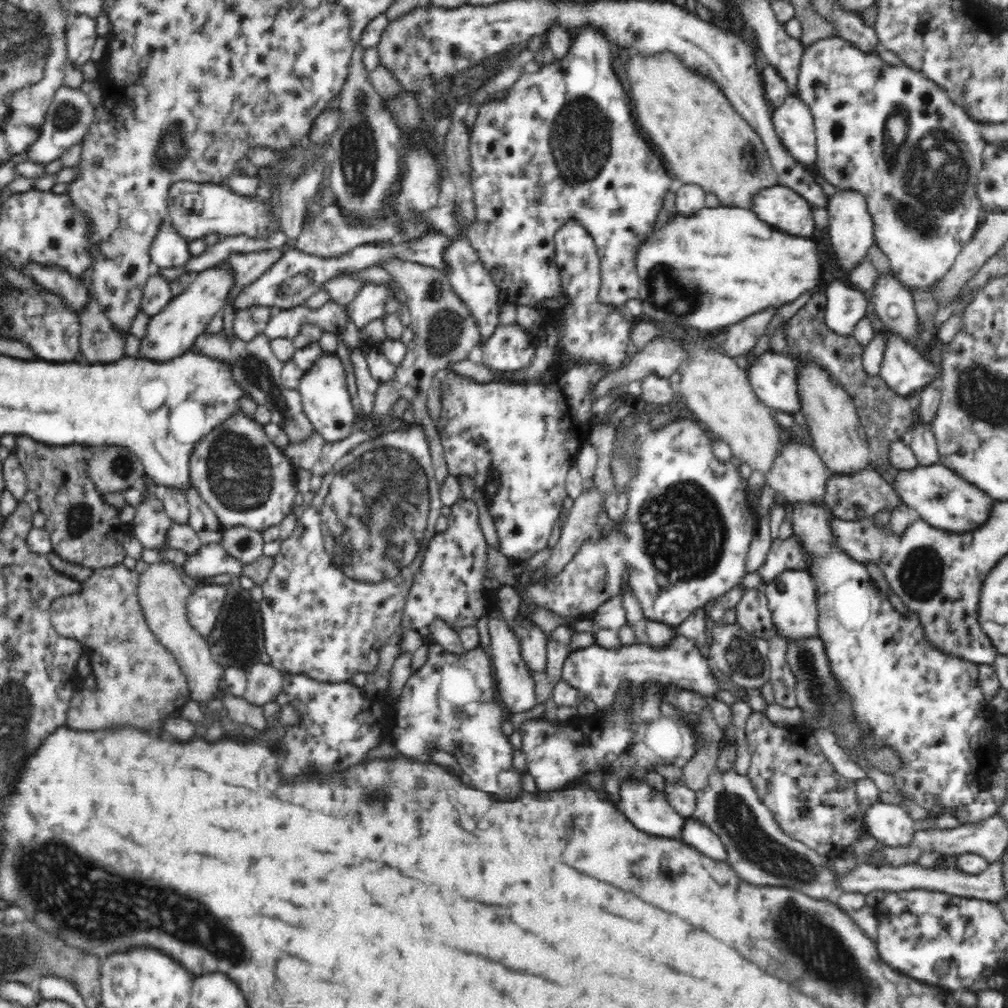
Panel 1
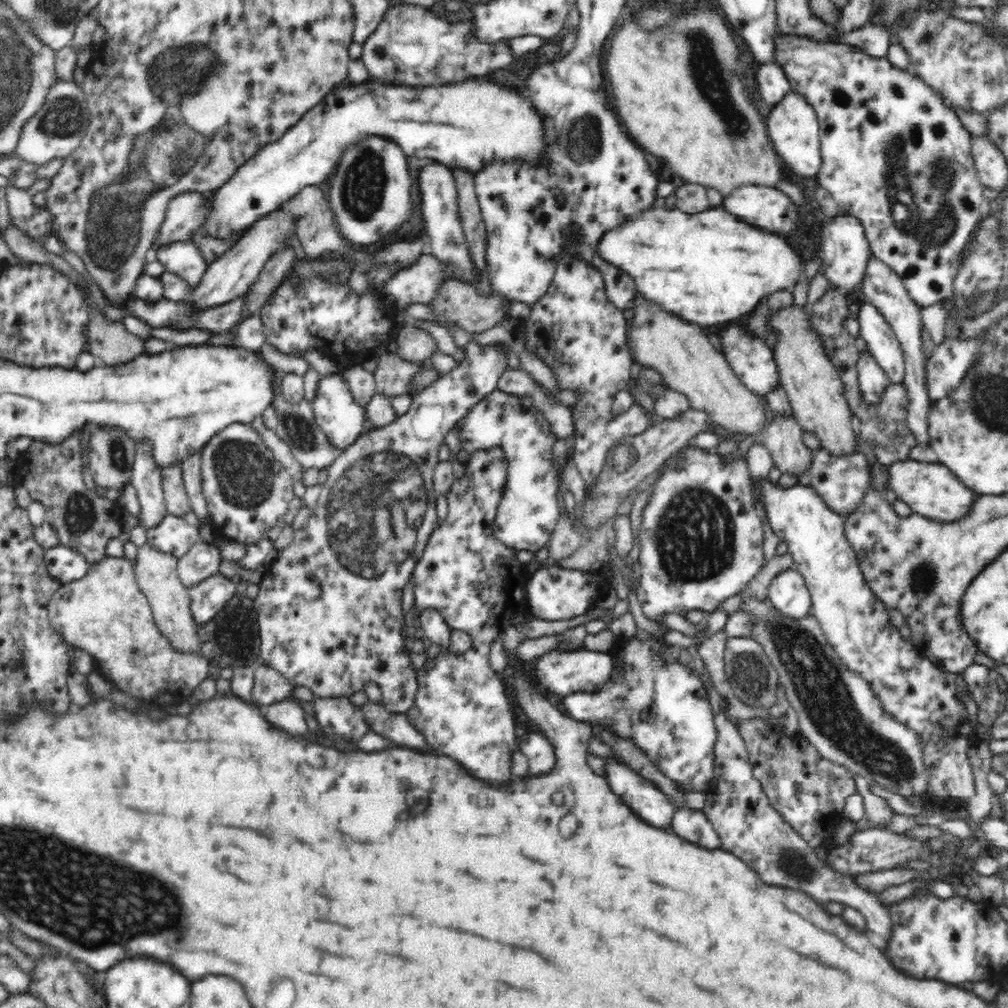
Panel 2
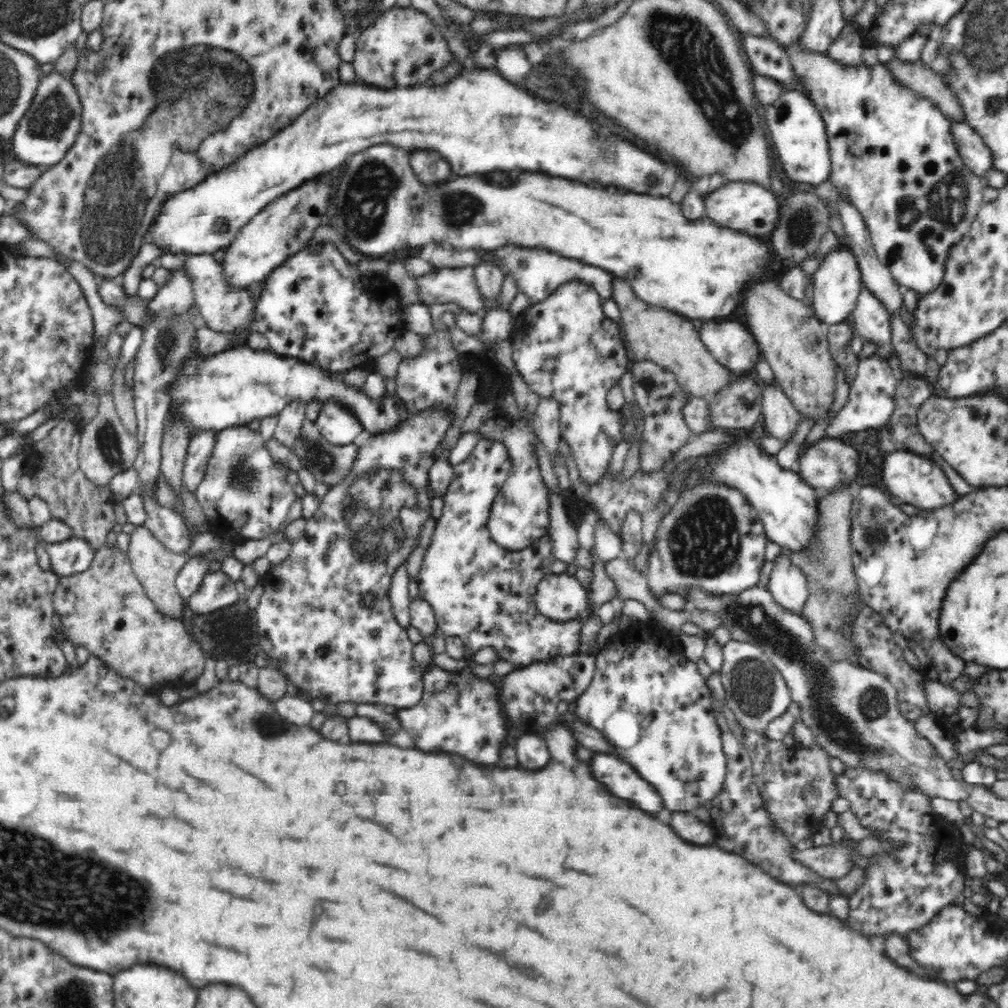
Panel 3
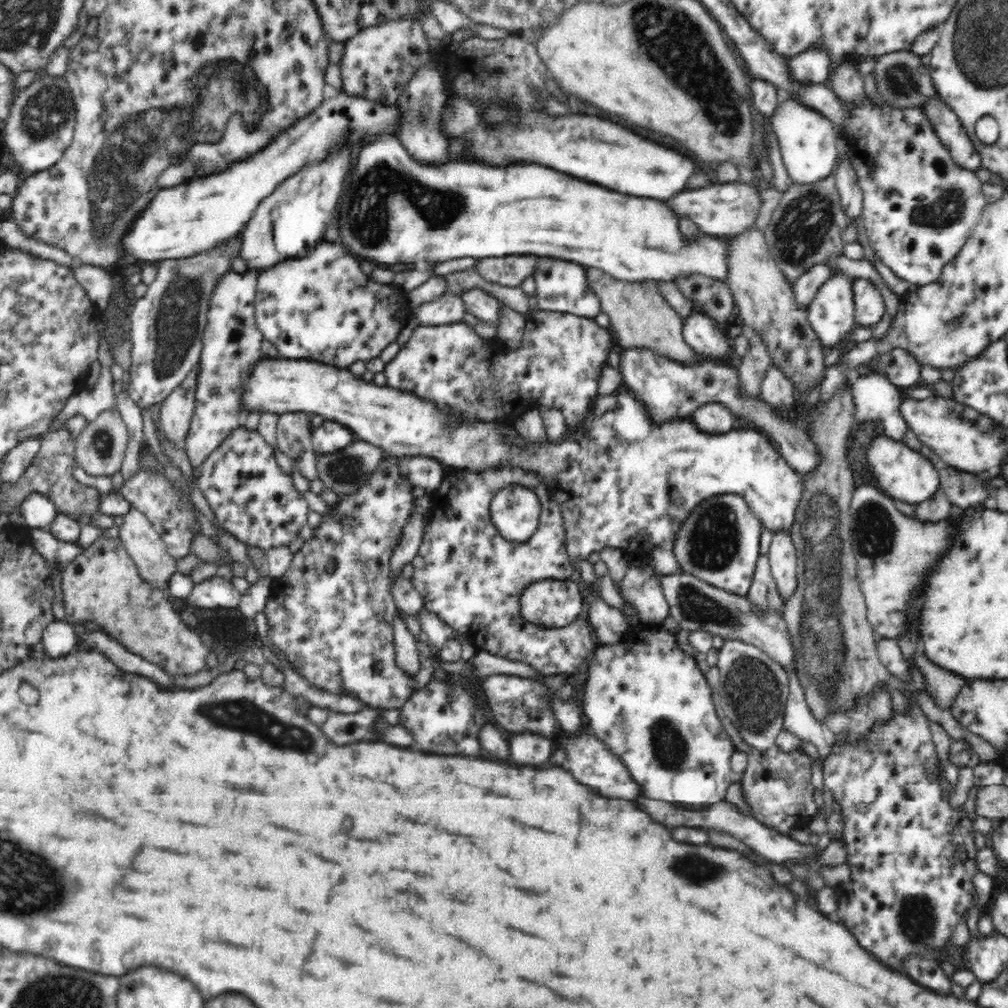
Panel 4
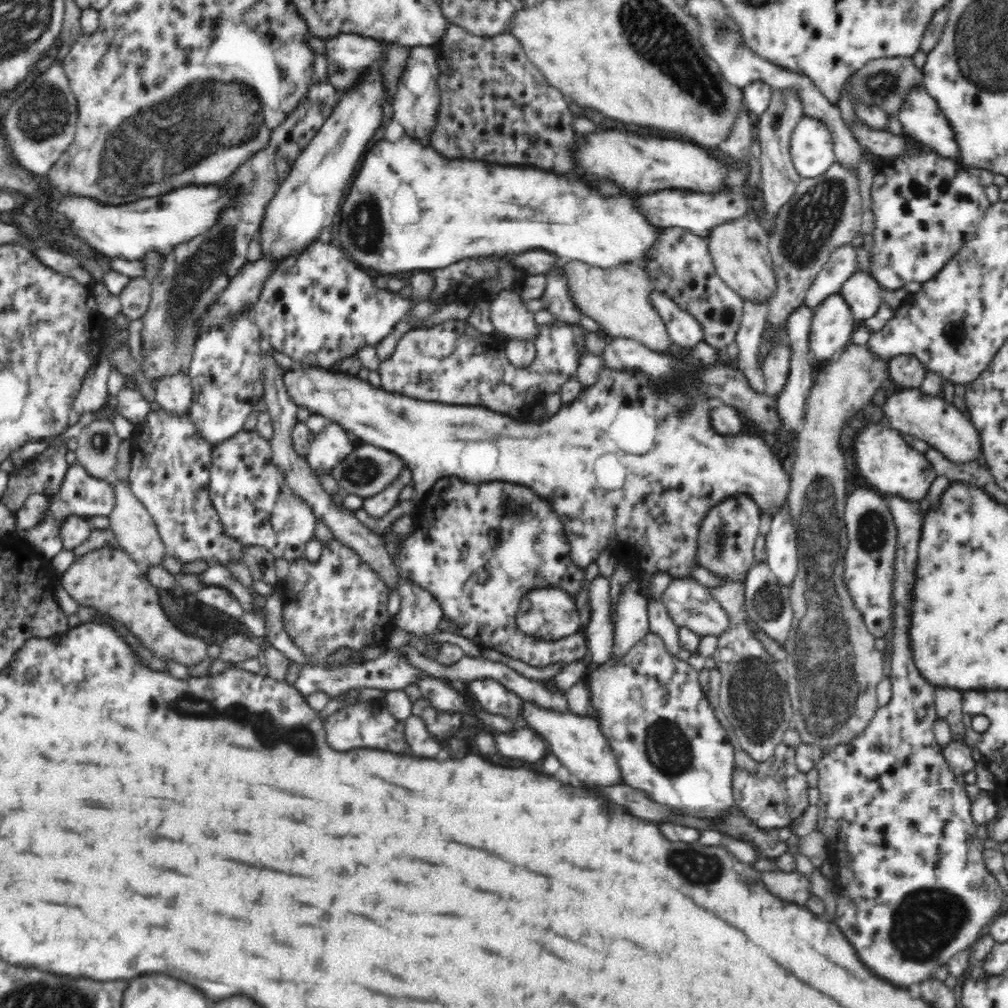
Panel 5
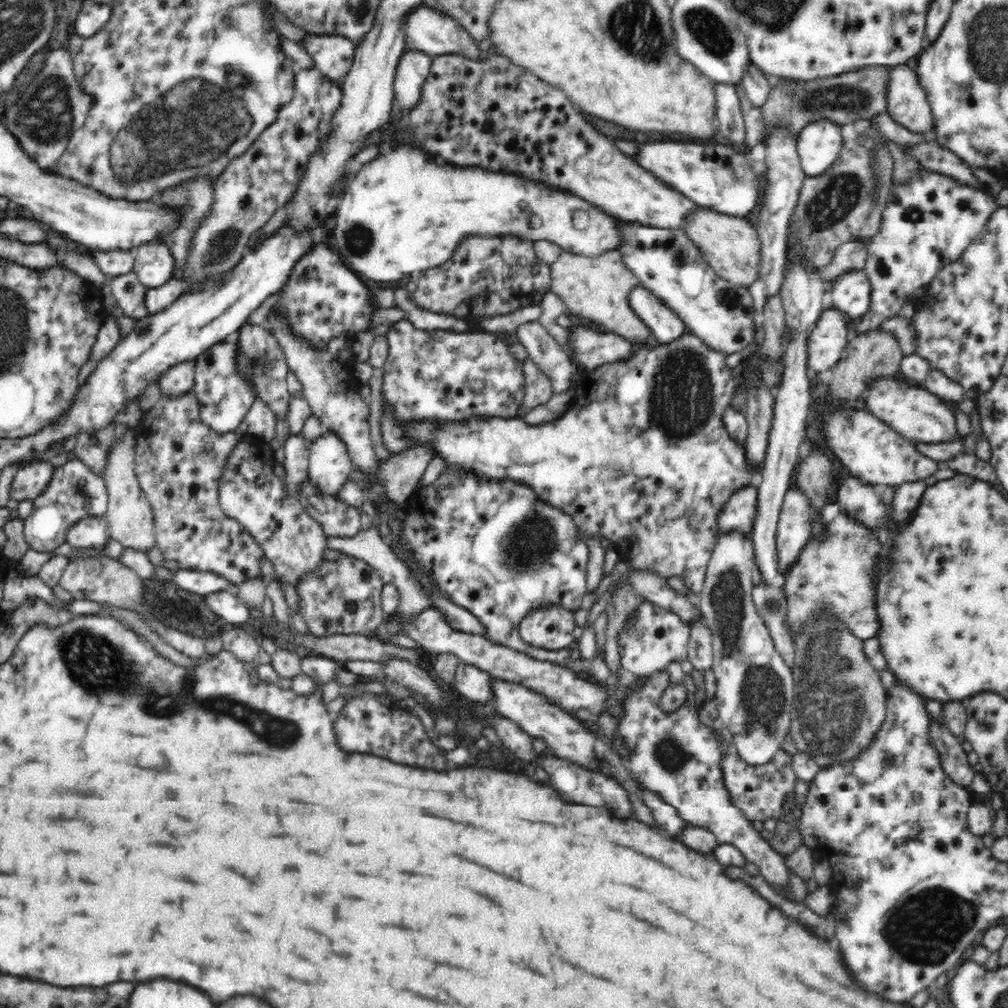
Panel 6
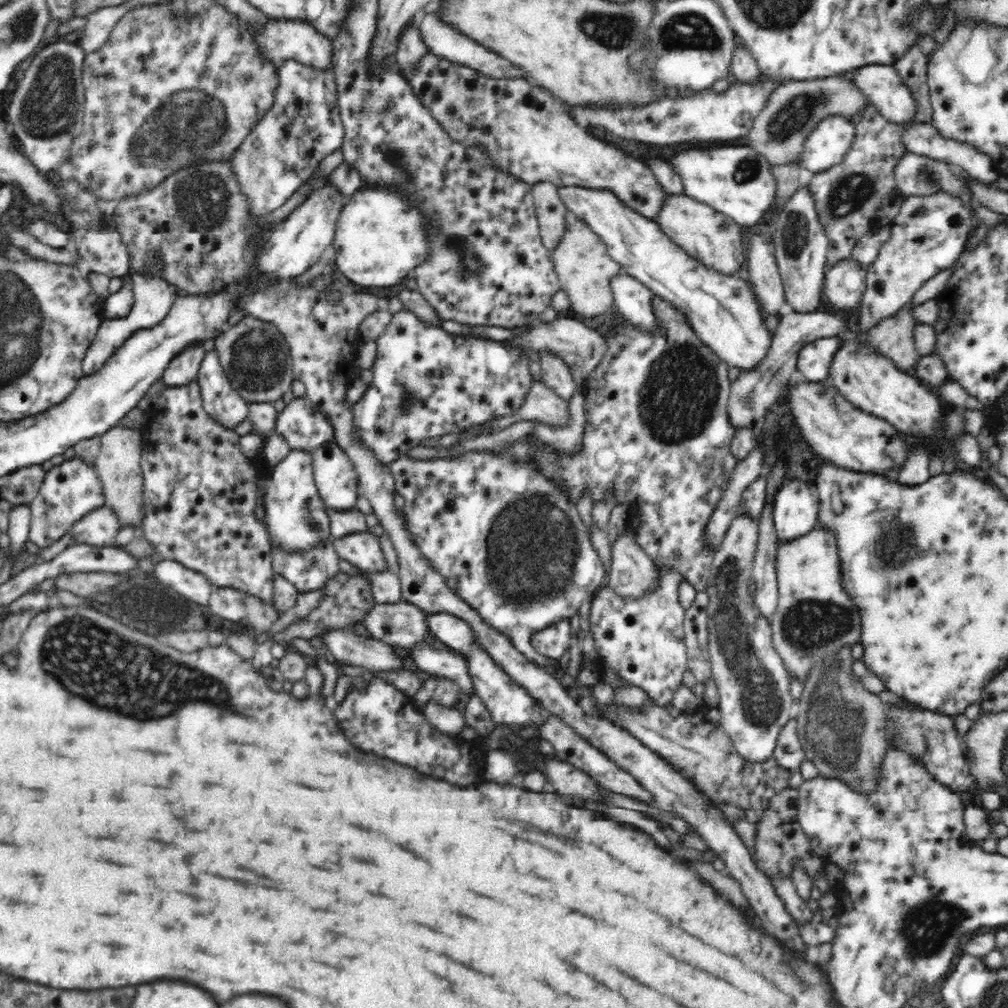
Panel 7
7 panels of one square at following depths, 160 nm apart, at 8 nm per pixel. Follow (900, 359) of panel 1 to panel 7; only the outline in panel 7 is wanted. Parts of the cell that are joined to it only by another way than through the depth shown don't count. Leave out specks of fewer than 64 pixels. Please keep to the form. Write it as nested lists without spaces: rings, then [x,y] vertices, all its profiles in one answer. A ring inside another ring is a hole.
[[[852,258],[833,262],[826,268],[822,292],[836,309],[846,312],[861,305],[866,286],[866,271]]]

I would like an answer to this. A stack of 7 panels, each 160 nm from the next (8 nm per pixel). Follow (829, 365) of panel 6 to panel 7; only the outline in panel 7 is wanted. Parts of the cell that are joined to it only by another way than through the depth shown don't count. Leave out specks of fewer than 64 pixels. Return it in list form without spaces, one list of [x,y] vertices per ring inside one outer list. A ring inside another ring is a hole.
[[[839,337],[820,338],[805,344],[799,352],[797,367],[800,374],[810,382],[818,382],[827,378],[829,364],[833,354],[839,348]]]

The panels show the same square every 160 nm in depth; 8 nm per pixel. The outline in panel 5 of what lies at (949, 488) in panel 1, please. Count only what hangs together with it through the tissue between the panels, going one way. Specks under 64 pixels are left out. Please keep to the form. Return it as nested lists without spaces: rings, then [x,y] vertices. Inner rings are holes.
[[[874,422],[866,428],[860,428],[856,432],[856,438],[852,438],[852,448],[852,460],[858,466],[858,476],[868,480],[872,488],[881,494],[896,495],[918,502],[926,497],[931,482],[937,477],[926,456],[910,446],[901,433],[885,422]]]

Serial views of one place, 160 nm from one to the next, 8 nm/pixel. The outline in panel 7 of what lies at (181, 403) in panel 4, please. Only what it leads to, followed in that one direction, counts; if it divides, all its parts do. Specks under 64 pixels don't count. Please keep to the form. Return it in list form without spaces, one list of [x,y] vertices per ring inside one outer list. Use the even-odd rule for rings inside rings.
[[[213,340],[186,345],[183,351],[170,359],[163,372],[163,382],[168,387],[175,387],[195,380],[204,356],[208,351],[213,350],[213,346]]]

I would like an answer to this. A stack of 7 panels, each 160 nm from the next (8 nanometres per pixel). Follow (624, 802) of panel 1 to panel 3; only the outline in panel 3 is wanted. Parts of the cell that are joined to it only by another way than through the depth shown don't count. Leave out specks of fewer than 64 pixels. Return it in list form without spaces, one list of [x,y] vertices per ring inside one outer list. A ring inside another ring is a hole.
[[[595,752],[588,767],[596,781],[605,786],[605,789],[618,796],[634,802],[640,810],[646,810],[650,815],[665,819],[666,809],[663,799],[657,790],[648,782],[640,778],[637,770],[627,761],[606,752]]]

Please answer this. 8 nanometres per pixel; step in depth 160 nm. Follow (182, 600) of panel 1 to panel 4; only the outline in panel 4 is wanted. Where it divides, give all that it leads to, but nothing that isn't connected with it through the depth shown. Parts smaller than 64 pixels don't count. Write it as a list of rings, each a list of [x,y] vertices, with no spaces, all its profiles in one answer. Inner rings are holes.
[[[132,505],[128,508],[128,512],[122,515],[119,540],[123,543],[124,550],[132,557],[142,578],[166,589],[168,579],[177,572],[177,559],[168,554],[166,545],[159,532],[151,524],[151,520]]]

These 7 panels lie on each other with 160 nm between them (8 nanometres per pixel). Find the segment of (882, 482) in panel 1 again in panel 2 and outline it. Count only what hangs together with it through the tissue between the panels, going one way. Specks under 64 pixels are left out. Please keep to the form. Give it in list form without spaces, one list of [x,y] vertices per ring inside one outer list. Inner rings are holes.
[[[816,448],[809,470],[808,484],[820,495],[823,502],[832,511],[840,514],[852,514],[860,508],[864,495],[871,492],[872,478],[870,469],[863,453],[854,453],[845,457],[834,457],[826,451]]]

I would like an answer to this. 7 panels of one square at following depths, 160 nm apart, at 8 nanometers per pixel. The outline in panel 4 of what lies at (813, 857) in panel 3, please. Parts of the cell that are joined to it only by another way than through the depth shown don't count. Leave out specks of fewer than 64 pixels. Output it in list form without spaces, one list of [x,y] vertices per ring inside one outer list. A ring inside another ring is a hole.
[[[638,795],[633,803],[635,806],[638,806],[638,810],[642,810],[642,812],[648,814],[648,816],[656,820],[656,822],[660,822],[662,826],[702,828],[706,831],[714,830],[714,832],[730,834],[732,838],[736,838],[736,840],[740,840],[742,844],[750,846],[752,850],[762,854],[767,861],[772,863],[781,864],[790,860],[802,860],[802,858],[808,858],[812,856],[812,854],[817,853],[816,846],[798,843],[798,841],[793,840],[789,834],[783,835],[780,831],[767,827],[752,814],[744,813],[738,805],[728,802],[727,800],[710,805],[703,811],[684,810],[682,808],[678,810],[678,808],[676,808],[677,805],[671,802],[649,799],[644,795]]]

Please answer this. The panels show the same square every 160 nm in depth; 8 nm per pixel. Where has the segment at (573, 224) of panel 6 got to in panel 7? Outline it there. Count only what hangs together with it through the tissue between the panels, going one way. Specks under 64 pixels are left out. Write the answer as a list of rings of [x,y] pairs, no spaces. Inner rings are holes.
[[[383,186],[362,187],[348,198],[333,238],[336,267],[348,286],[388,288],[407,280],[408,273],[423,261],[420,254],[426,254],[418,214],[397,192]]]

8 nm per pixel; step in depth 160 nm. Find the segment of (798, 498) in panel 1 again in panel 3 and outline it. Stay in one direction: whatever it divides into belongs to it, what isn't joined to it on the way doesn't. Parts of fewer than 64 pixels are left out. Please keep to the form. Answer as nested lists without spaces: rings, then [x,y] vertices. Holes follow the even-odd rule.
[[[778,382],[765,386],[762,394],[761,418],[764,427],[773,436],[783,442],[783,446],[792,438],[800,421],[800,413],[786,397]]]

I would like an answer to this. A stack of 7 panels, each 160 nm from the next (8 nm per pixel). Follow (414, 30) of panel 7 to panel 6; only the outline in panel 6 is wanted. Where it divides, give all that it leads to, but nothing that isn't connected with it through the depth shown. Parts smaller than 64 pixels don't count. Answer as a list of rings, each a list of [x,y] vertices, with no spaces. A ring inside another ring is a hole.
[[[405,50],[395,72],[396,106],[410,110],[420,98],[420,88],[428,76],[432,56],[420,50]]]

